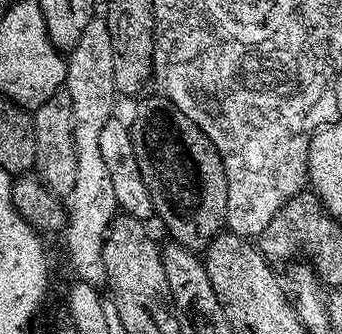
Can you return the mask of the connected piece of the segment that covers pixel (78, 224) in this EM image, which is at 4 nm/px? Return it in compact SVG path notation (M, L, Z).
M93 16L90 24L82 32L78 44L67 55L68 80L66 89L70 96L74 132L74 148L78 156L78 173L74 179L72 193L67 195L66 209L68 225L62 231L62 239L68 245L68 262L72 265L79 281L100 288L105 285L104 265L102 264L102 244L113 218L118 213L114 200L114 183L110 181L110 171L98 149L102 128L106 120L113 117L112 105L118 101L116 93L116 43L103 17Z

